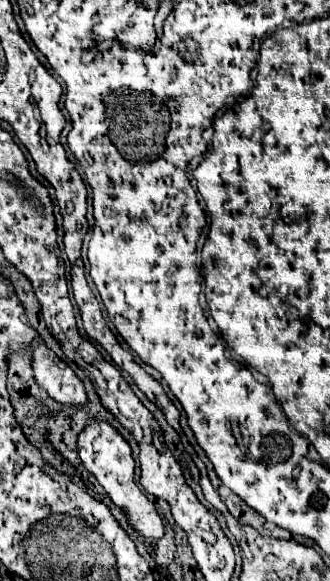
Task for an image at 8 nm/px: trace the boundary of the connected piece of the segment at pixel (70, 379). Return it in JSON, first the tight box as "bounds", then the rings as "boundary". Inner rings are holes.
{"bounds":[31,343,87,405],"boundary":[[[39,343],[35,349],[31,349],[31,365],[33,377],[41,383],[51,399],[57,399],[65,405],[81,405],[87,401],[81,379],[75,371],[65,367],[65,361],[53,355],[45,343]]]}

